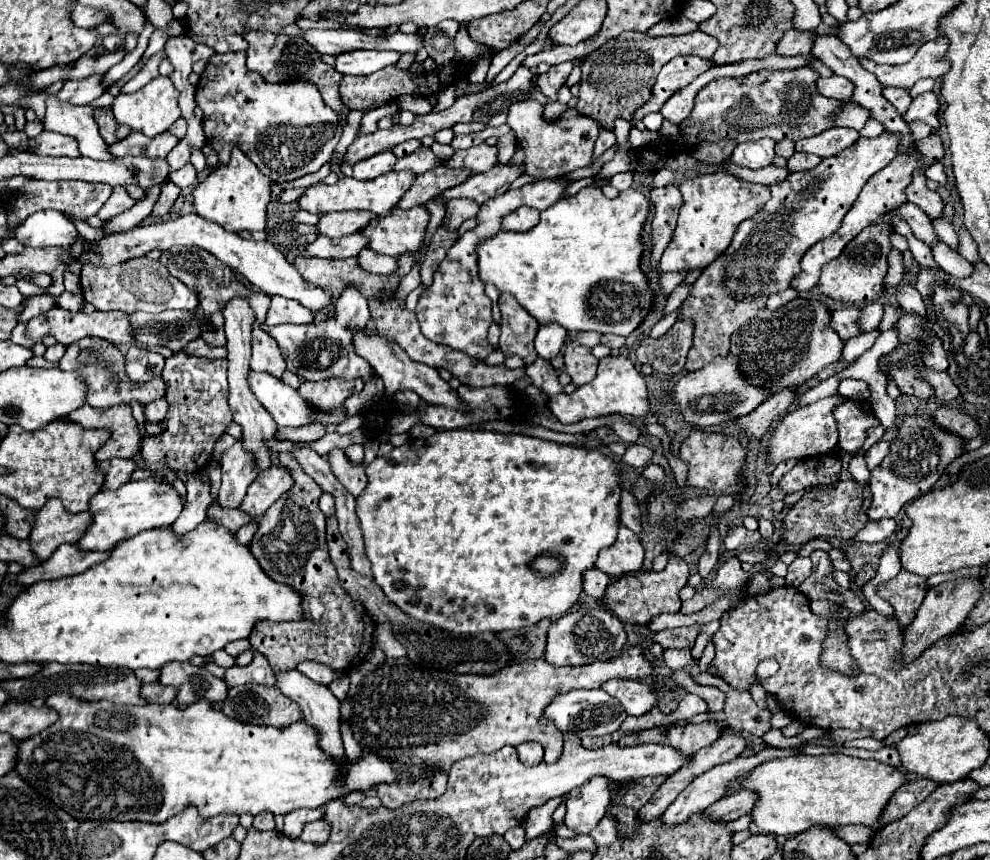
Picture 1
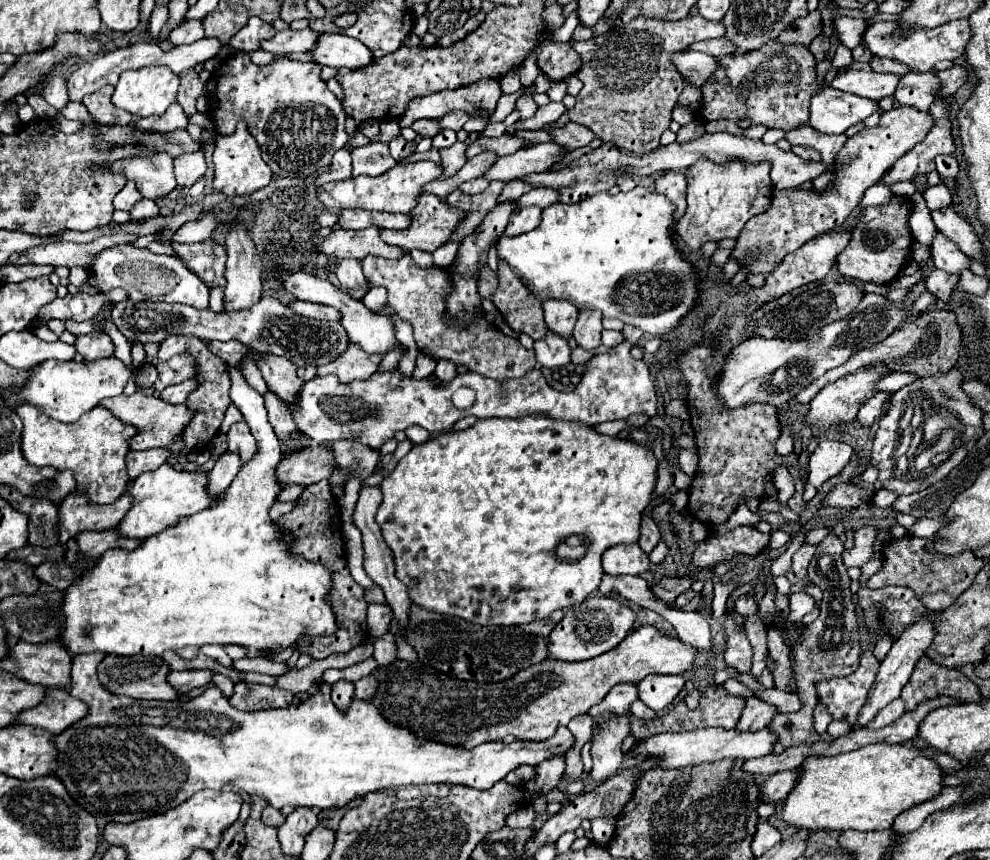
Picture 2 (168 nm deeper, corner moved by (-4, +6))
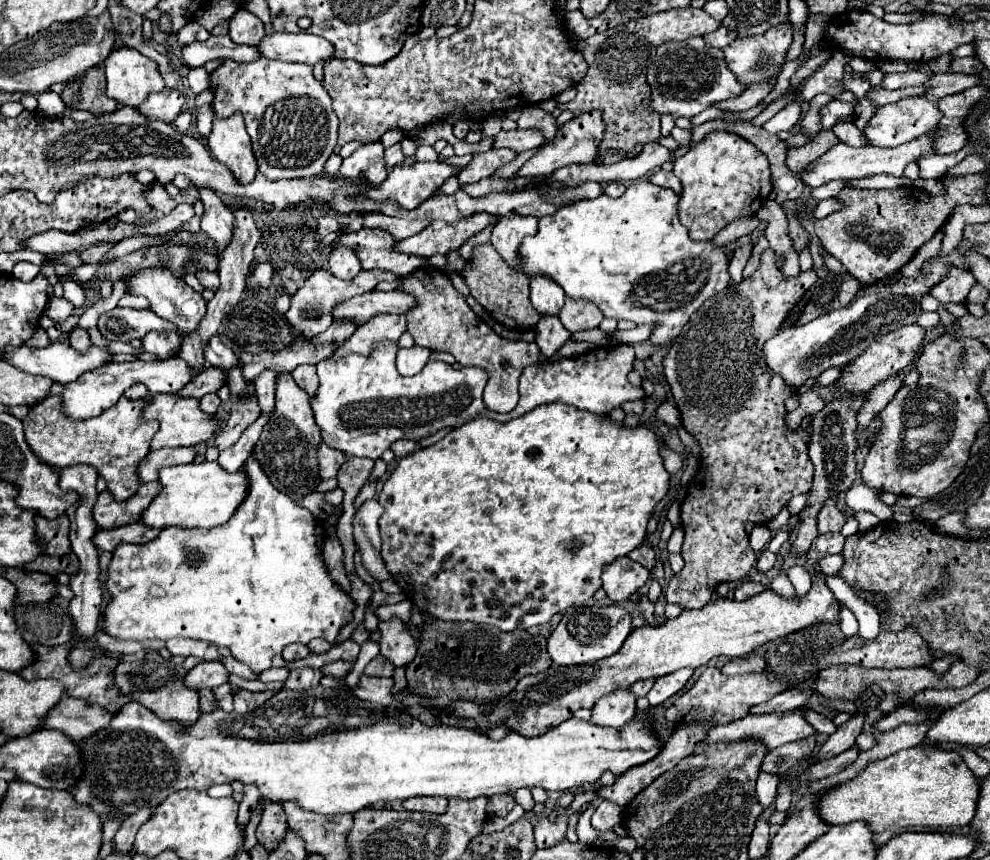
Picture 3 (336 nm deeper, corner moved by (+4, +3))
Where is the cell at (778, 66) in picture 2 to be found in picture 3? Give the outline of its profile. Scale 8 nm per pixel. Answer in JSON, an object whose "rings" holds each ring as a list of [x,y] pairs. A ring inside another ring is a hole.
{"rings":[[[779,24],[777,28],[769,28],[769,32],[763,32],[763,34],[749,36],[749,38],[737,38],[723,52],[725,52],[727,64],[733,70],[733,74],[737,76],[737,80],[743,82],[745,86],[751,86],[755,82],[765,82],[765,80],[773,78],[775,74],[779,74],[789,46],[791,46],[791,26]]]}

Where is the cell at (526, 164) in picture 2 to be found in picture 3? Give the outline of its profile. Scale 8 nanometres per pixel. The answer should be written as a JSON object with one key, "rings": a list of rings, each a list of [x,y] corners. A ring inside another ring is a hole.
{"rings":[[[597,110],[585,112],[585,114],[565,122],[557,130],[555,138],[549,144],[545,144],[545,148],[539,150],[517,174],[525,176],[523,172],[535,172],[535,174],[529,174],[529,176],[549,176],[555,170],[559,170],[561,166],[567,166],[567,164],[573,164],[573,162],[593,162],[599,156],[599,144],[603,140],[603,132],[605,132],[605,122],[601,120],[601,112],[597,112]]]}

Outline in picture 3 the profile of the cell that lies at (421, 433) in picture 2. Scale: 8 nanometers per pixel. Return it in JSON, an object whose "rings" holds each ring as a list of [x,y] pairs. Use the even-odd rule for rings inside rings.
{"rings":[[[399,440],[399,442],[395,442],[395,444],[391,446],[391,450],[395,452],[397,458],[403,458],[403,456],[407,456],[407,454],[411,454],[411,452],[417,450],[417,442],[411,442],[411,440]]]}

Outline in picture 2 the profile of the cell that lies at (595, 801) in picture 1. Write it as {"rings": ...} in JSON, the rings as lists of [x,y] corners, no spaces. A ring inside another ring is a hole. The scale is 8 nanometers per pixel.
{"rings":[[[623,715],[619,719],[611,719],[609,723],[601,723],[599,735],[593,737],[593,769],[589,777],[593,779],[593,785],[601,785],[605,779],[613,777],[621,763],[623,763],[623,753],[621,753],[621,743],[629,735],[629,715]]]}

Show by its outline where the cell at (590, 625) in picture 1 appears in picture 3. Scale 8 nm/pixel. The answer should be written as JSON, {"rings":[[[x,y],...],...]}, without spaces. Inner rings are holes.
{"rings":[[[573,606],[567,608],[559,626],[547,640],[549,656],[559,666],[577,666],[613,656],[631,634],[631,616],[621,606]]]}

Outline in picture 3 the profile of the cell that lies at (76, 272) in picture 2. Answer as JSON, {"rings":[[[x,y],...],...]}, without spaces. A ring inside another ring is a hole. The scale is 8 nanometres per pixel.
{"rings":[[[63,282],[63,290],[65,290],[63,298],[69,300],[75,308],[81,308],[81,306],[85,304],[87,296],[85,296],[85,292],[83,292],[77,284],[73,284],[73,282]]]}

